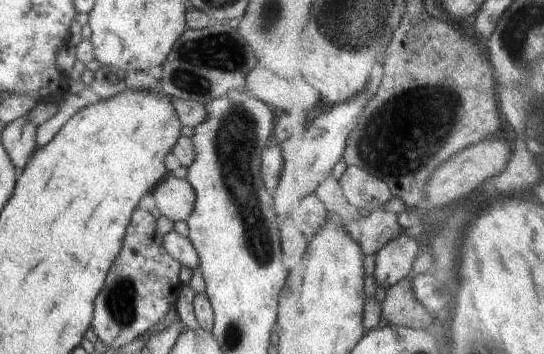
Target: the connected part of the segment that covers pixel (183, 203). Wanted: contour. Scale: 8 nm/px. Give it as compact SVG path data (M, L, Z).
M168 173L152 189L152 194L159 213L174 224L185 222L193 213L196 197L185 178L175 178Z

